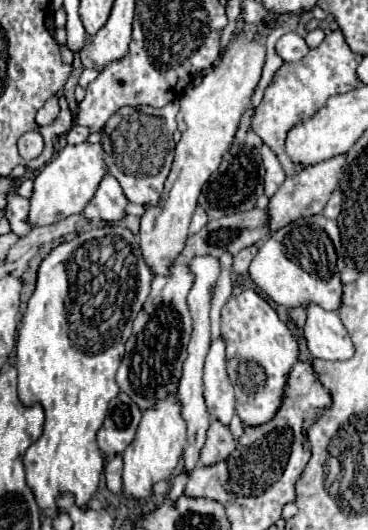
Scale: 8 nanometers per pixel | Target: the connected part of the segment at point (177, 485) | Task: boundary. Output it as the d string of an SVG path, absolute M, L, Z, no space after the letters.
M183 469L173 477L173 481L171 481L171 491L169 491L169 499L177 499L177 497L181 497L183 495L183 489L185 489L185 483L187 483L187 473L183 473Z

